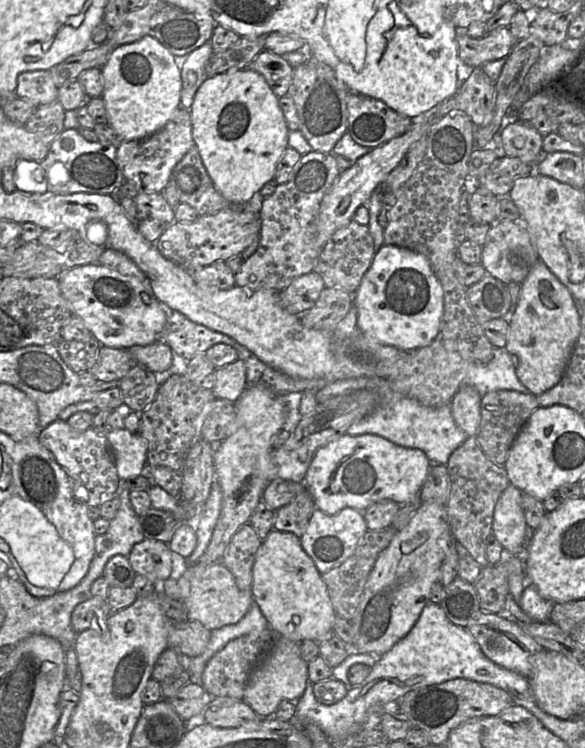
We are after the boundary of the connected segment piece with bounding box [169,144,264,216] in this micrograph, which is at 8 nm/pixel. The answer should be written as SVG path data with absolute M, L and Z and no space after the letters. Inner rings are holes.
M195 144L174 167L169 183L175 186L180 202L192 206L198 216L214 214L227 207L239 207L259 213L264 199L256 192L249 203L233 206L215 188Z

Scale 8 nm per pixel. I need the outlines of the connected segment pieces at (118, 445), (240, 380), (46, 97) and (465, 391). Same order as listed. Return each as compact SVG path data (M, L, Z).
M126 428L112 429L106 437L122 481L146 472L147 443L139 433L132 433Z
M242 360L218 368L214 372L213 392L216 399L226 399L235 403L247 387L246 367Z
M49 70L27 71L18 76L15 95L28 99L37 107L58 100L59 87L53 81Z
M462 384L451 401L451 411L457 425L468 435L476 436L480 423L482 396L471 385Z

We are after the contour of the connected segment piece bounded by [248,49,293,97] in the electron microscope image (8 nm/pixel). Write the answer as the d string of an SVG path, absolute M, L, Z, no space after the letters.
M263 49L248 68L260 73L277 97L287 94L293 67L282 56Z

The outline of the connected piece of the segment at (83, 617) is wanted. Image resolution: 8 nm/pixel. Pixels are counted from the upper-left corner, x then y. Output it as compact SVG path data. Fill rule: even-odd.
M92 596L75 607L71 624L76 634L79 634L91 627L96 628L96 623L107 626L107 619L111 615L112 610L107 599Z

